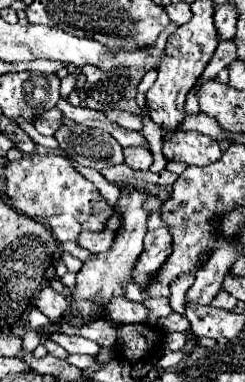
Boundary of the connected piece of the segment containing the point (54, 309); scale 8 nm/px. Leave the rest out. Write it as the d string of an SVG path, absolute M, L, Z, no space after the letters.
M45 286L41 288L39 296L35 298L35 304L37 308L51 320L51 322L57 322L65 316L69 304L67 304L67 298L59 292L55 292L51 286Z

